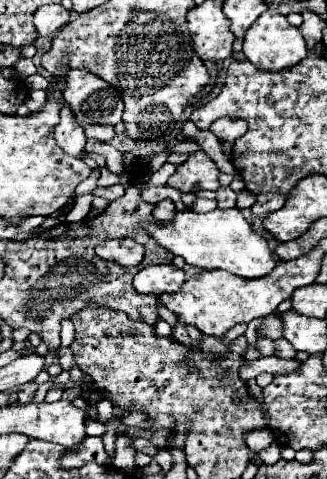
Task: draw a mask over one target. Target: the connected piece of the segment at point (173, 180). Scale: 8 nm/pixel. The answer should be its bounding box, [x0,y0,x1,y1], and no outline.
[167,151,219,193]

